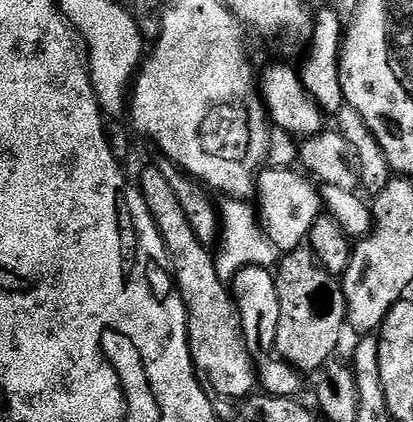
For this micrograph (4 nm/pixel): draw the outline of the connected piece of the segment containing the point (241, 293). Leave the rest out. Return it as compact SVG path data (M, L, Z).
M250 266L233 279L233 297L239 308L239 319L243 329L243 339L255 362L257 382L266 393L277 398L293 398L300 392L305 381L304 375L275 352L277 340L277 320L281 320L281 304L277 300L275 274L266 266Z

